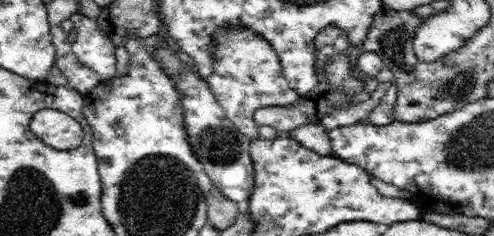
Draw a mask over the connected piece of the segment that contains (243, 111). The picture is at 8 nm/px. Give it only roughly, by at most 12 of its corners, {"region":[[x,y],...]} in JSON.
{"region":[[216,29],[206,81],[251,142],[258,108],[303,98],[252,29]]}

